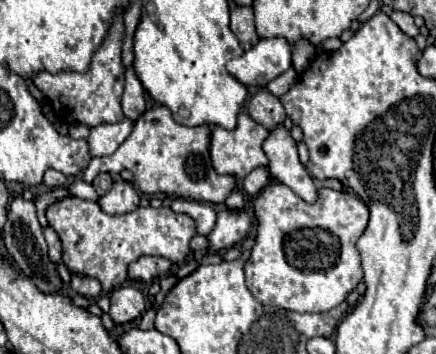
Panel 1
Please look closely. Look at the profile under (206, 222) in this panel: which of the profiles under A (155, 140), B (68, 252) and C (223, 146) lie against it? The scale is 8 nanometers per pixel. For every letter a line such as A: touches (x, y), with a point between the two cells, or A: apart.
A: touches (193, 199)
B: touches (187, 215)
C: apart

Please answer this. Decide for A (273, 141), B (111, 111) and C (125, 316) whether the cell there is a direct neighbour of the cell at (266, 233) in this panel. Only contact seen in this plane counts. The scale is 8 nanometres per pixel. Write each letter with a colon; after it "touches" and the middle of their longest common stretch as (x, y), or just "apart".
A: touches (299, 195)
B: apart
C: apart

